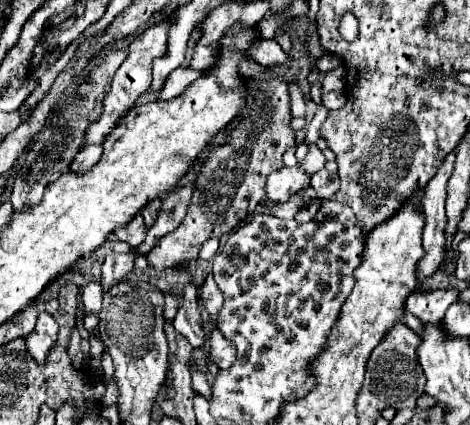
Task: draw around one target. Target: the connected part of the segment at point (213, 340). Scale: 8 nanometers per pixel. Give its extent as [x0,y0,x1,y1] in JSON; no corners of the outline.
[208,329,236,369]

